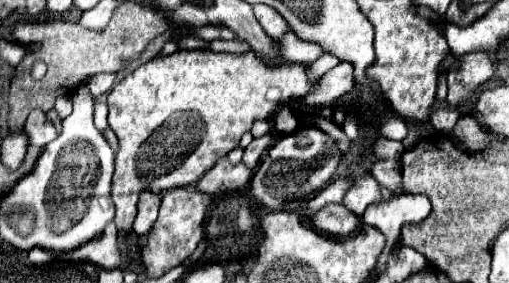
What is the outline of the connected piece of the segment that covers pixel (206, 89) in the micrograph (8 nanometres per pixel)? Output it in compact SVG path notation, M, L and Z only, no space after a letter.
M206 49L200 51L176 51L168 57L154 57L152 61L140 65L136 71L132 71L130 75L126 75L120 83L114 85L114 89L108 93L108 123L114 129L116 137L118 137L118 153L116 153L116 171L112 177L112 201L116 207L116 217L114 223L120 231L132 231L132 223L136 217L136 203L138 197L144 189L150 189L150 193L164 193L168 189L176 189L176 187L186 187L196 183L206 171L210 171L218 159L226 157L232 149L238 147L240 137L244 135L244 131L250 131L254 121L258 119L270 119L282 105L288 105L296 99L306 97L308 93L312 93L318 85L316 81L310 81L308 77L308 69L306 65L298 65L298 63L278 63L278 65L266 65L254 51L246 51L246 53L212 53Z

